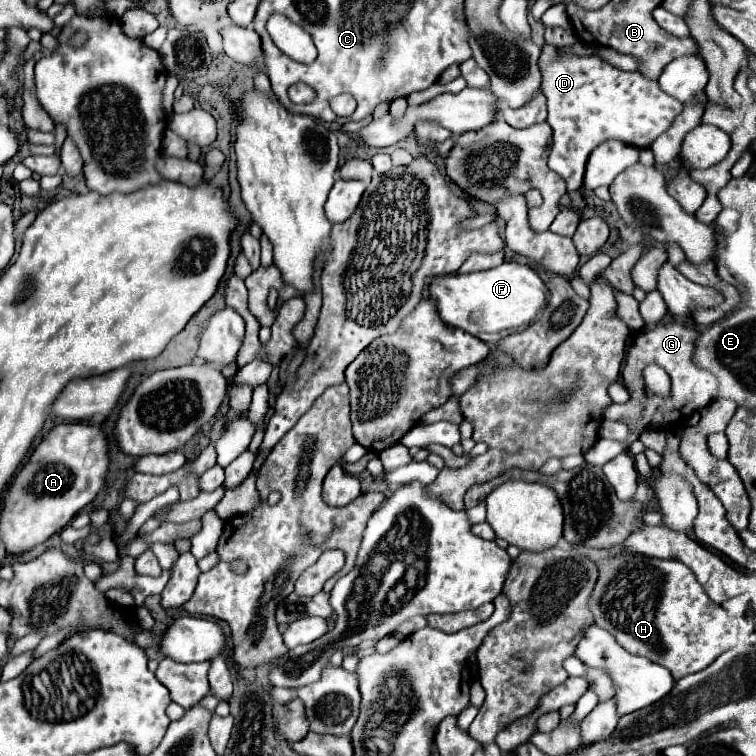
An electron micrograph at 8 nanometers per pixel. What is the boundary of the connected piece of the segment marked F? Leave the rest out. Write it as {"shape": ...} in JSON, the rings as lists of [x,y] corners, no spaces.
{"shape":[[[502,263],[500,267],[478,271],[478,273],[454,273],[434,277],[428,285],[430,297],[436,301],[440,319],[452,327],[464,329],[480,341],[492,345],[508,333],[526,329],[544,309],[548,299],[548,289],[540,275],[518,263]]]}

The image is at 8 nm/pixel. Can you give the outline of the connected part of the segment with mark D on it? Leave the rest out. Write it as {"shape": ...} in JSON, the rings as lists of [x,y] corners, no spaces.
{"shape":[[[544,45],[542,55],[540,55],[540,71],[544,73],[542,77],[542,89],[548,99],[548,123],[554,129],[554,143],[550,149],[548,165],[554,169],[568,185],[568,191],[580,189],[584,171],[586,171],[586,161],[590,153],[606,139],[622,139],[624,143],[644,149],[648,147],[658,135],[662,135],[674,117],[682,111],[680,101],[674,97],[666,95],[660,87],[658,81],[648,81],[644,79],[638,71],[628,73],[620,71],[608,63],[604,63],[600,57],[556,57],[556,47]]]}

